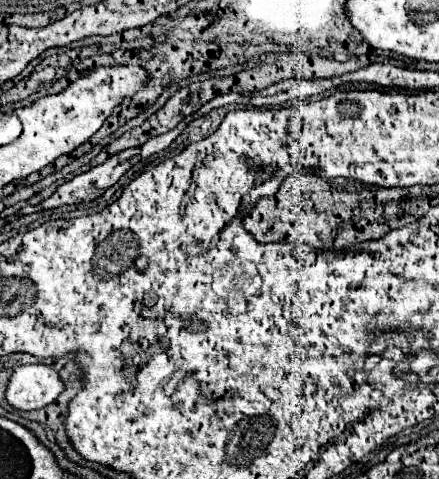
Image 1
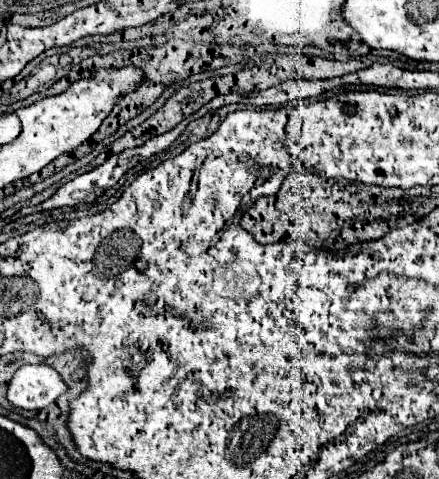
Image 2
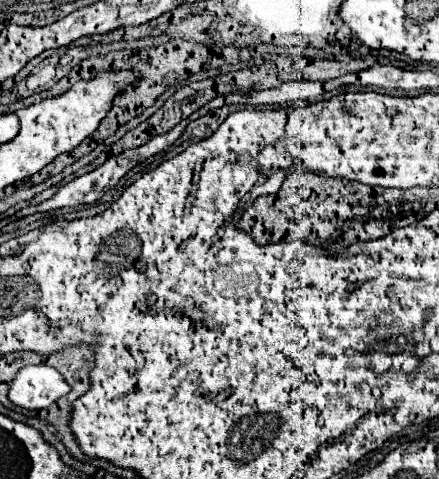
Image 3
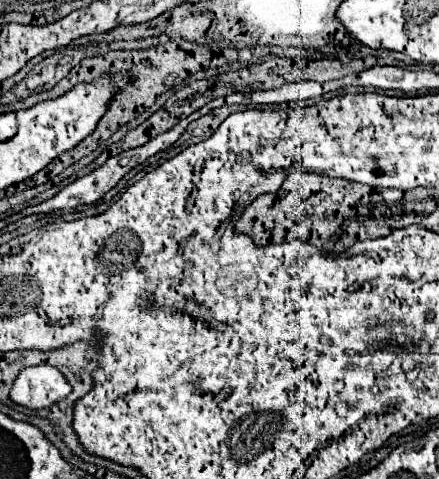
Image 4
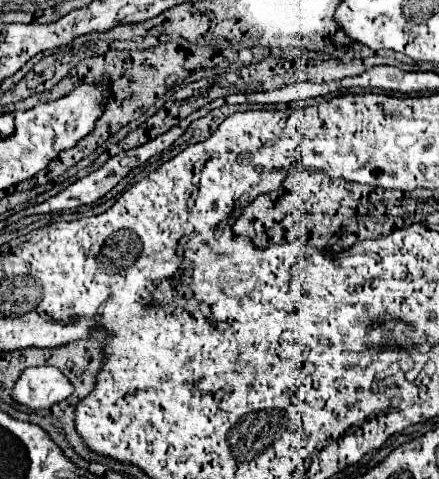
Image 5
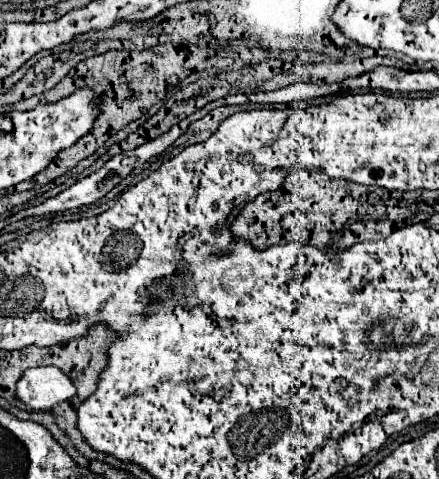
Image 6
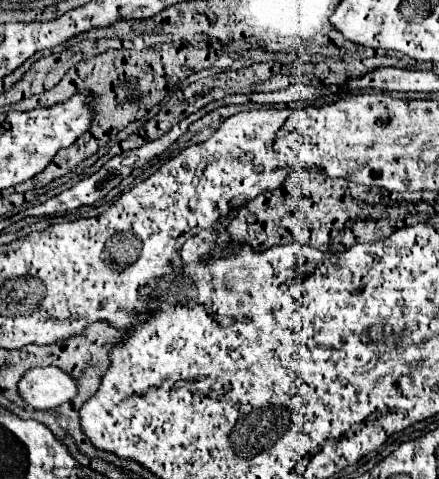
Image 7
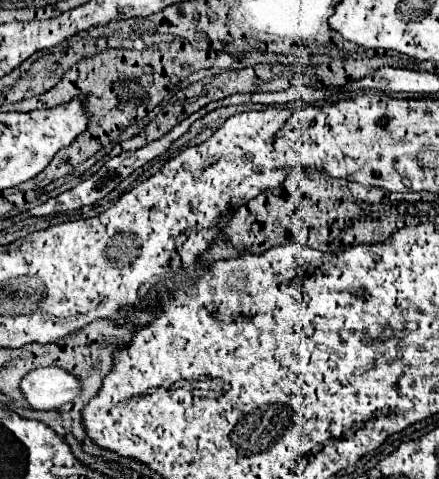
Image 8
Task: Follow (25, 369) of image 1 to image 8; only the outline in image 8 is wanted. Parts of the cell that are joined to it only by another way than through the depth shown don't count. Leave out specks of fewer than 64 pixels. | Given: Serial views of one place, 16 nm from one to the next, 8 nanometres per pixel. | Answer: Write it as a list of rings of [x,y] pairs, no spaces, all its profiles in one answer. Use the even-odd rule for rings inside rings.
[[[48,366],[28,372],[20,388],[34,410],[54,410],[72,402],[82,392],[82,382],[64,368]]]

